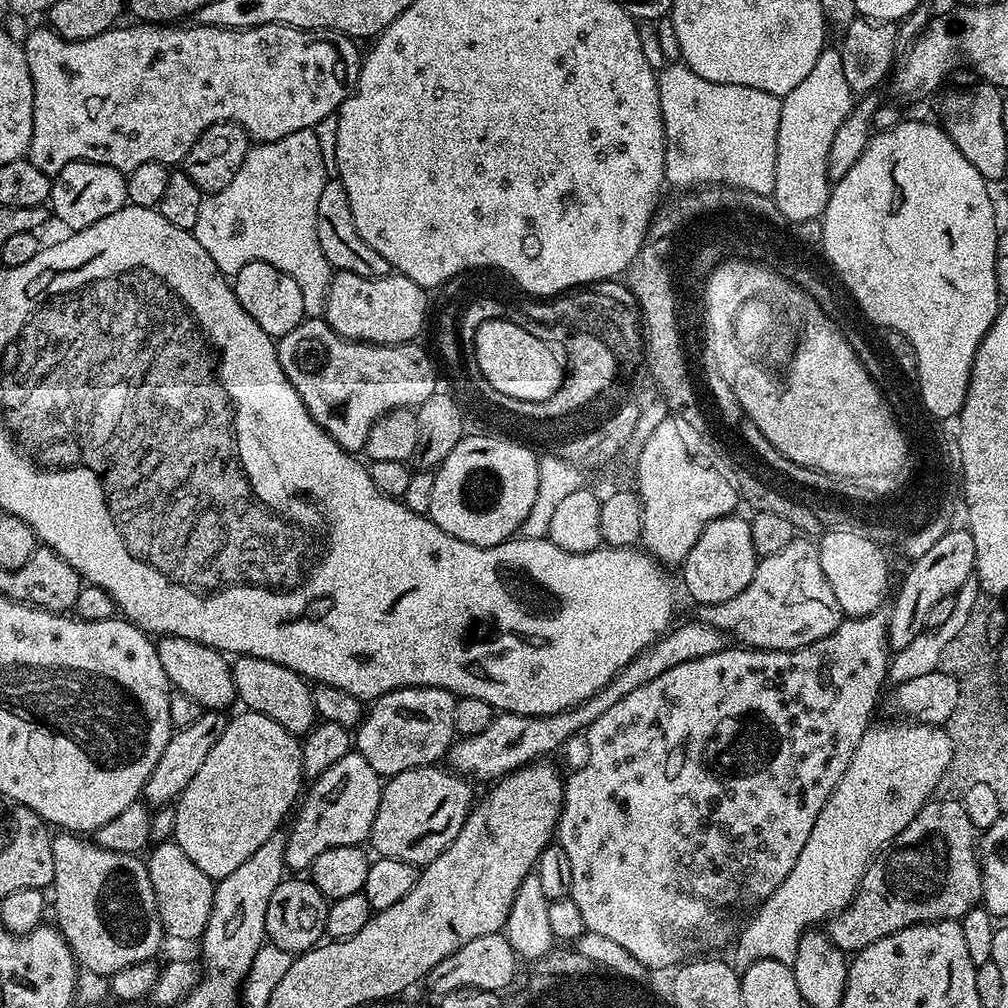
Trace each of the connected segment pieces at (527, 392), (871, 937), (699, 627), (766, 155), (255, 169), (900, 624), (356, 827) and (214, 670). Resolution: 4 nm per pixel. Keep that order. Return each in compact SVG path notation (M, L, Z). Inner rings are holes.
M515 319L486 320L476 334L476 372L489 382L494 390L510 398L538 402L550 398L566 377L566 368L560 365L551 343L543 335L524 329Z
M940 798L944 800L929 799L928 803L920 809L920 813L916 815L910 822L910 826L906 826L906 830L902 830L902 834L898 834L895 840L881 851L880 855L873 860L872 865L866 870L866 874L862 878L860 888L856 892L856 897L847 904L844 909L836 913L827 921L826 931L828 937L835 942L845 954L855 954L861 952L866 946L870 946L874 942L878 942L878 938L886 938L890 934L894 934L903 928L909 928L915 924L930 924L934 920L955 920L959 921L967 912L977 907L981 903L984 895L984 878L980 871L980 857L978 855L978 829L971 824L970 818L964 809L963 803L959 799L946 800L950 798Z
M698 618L693 620L694 622L684 624L680 629L677 627L669 631L656 643L651 644L639 656L634 657L605 688L598 690L598 694L594 694L577 708L549 716L523 716L513 712L493 715L490 726L486 726L482 734L457 739L449 748L446 760L451 771L465 778L477 776L480 780L495 782L500 777L507 776L509 772L523 768L525 764L547 757L544 756L547 752L562 747L571 736L576 736L579 732L581 735L595 720L602 718L602 714L606 714L606 710L610 710L614 702L622 702L626 694L638 690L638 686L646 686L646 682L658 678L658 674L666 674L666 670L674 666L682 666L682 662L694 662L694 658L706 658L710 654L718 654L722 649L729 647L729 637L721 628L705 624Z
M683 62L669 63L659 69L656 85L660 91L660 109L664 123L664 179L669 185L677 184L677 189L689 190L698 189L701 185L720 183L730 188L743 188L746 191L753 191L754 194L771 196L774 190L774 162L776 161L781 97L766 94L762 90L754 90L750 86L706 82L706 78L698 78L698 74L694 74L694 70L690 70Z
M307 128L286 134L286 138L278 138L274 142L253 143L230 186L205 195L202 210L198 210L198 222L194 222L190 230L198 246L210 254L214 266L229 278L235 278L238 270L250 262L266 262L282 270L282 274L290 274L290 278L298 282L298 290L302 290L302 306L308 318L323 317L328 287L334 275L332 263L326 254L322 254L322 246L318 242L318 198L322 194L322 186L330 179L330 168L324 165L324 148L316 134Z
M967 530L945 532L926 554L915 557L911 561L908 573L900 584L900 593L891 601L892 612L887 613L888 618L888 646L893 653L901 652L918 634L925 631L930 610L944 596L955 596L964 583L973 579L976 570L976 555L974 554L974 538Z
M355 750L338 758L338 762L334 762L334 766L327 768L321 776L315 777L311 784L312 789L309 790L308 797L306 797L306 792L295 809L294 819L291 821L292 829L287 829L286 832L288 841L286 842L284 863L289 869L311 869L314 858L318 858L318 854L322 854L322 850L334 850L334 846L363 845L371 837L374 814L378 814L382 778L376 773L374 766L370 766L370 762L366 762L366 758L362 758L360 753Z
M162 636L155 641L158 662L166 670L166 678L173 689L200 704L204 710L228 710L236 700L236 687L232 677L232 665L225 653L205 644L199 644L177 636Z

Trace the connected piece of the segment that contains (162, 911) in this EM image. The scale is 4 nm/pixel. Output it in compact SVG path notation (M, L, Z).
M174 842L155 845L147 853L146 863L165 937L199 941L210 918L216 889L214 881L202 874L202 870L198 870L198 866L194 866L194 862L190 862L190 858L186 858L186 854Z

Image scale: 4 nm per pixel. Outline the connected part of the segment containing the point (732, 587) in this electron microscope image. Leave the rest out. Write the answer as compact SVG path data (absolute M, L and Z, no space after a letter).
M740 514L723 516L706 526L694 542L690 554L686 554L682 571L684 571L684 588L697 600L697 605L721 604L730 602L754 578L758 557L754 550L754 538L750 538L750 526Z

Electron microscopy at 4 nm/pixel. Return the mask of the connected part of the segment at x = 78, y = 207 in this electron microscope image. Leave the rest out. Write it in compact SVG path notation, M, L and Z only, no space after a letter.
M75 160L66 166L52 180L50 212L68 227L77 232L86 226L94 226L94 222L102 222L110 214L128 204L126 194L126 176L114 166L106 166L89 160Z

